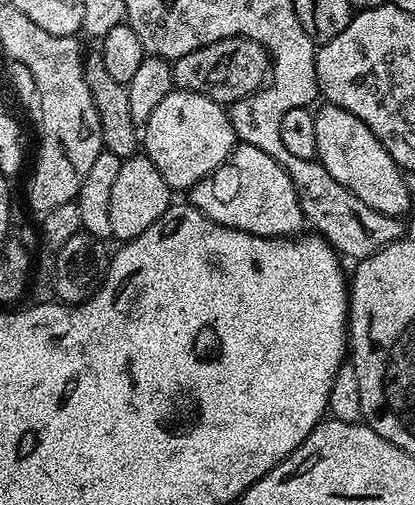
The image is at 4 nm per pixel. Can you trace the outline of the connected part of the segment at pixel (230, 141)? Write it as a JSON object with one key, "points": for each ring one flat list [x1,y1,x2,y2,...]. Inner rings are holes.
{"points":[[174,90,166,94,142,126,143,155,158,166,158,174,166,178,173,190,191,190,228,159,237,143,225,105,193,92]]}

